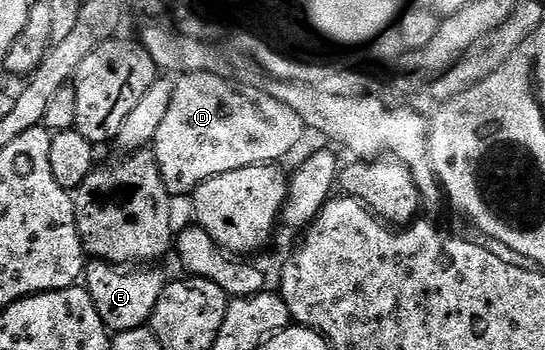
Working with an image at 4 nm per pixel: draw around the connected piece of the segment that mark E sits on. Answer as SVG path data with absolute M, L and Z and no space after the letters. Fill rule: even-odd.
M94 259L85 265L84 287L92 298L96 314L100 314L100 322L114 334L147 327L156 302L167 286L168 276L158 266L134 266L123 270L105 259Z

